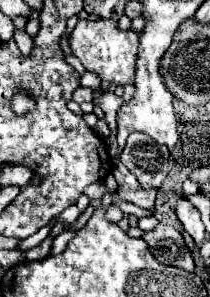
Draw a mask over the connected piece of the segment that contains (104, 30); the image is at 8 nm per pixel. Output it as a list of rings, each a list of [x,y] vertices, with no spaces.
[[[79,20],[71,32],[69,46],[71,52],[83,62],[87,70],[99,74],[101,80],[113,82],[117,86],[135,84],[135,64],[139,50],[141,30],[121,30],[115,20]]]

